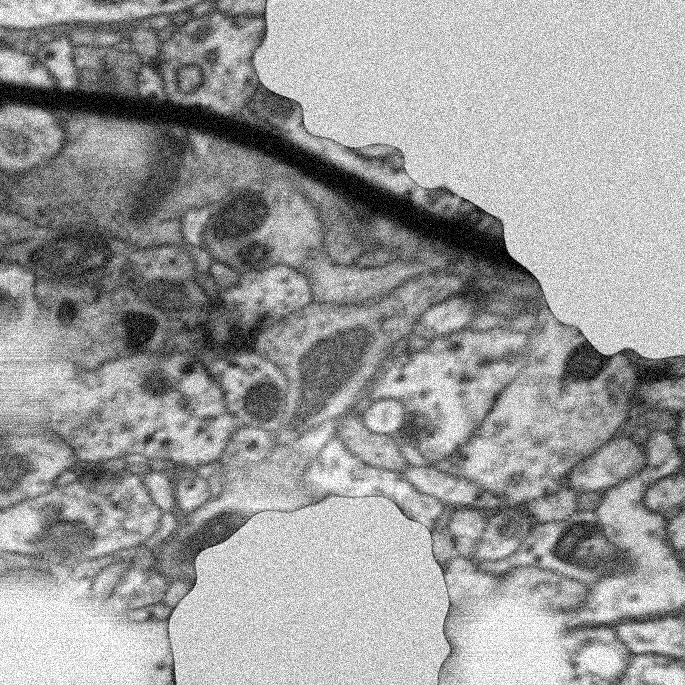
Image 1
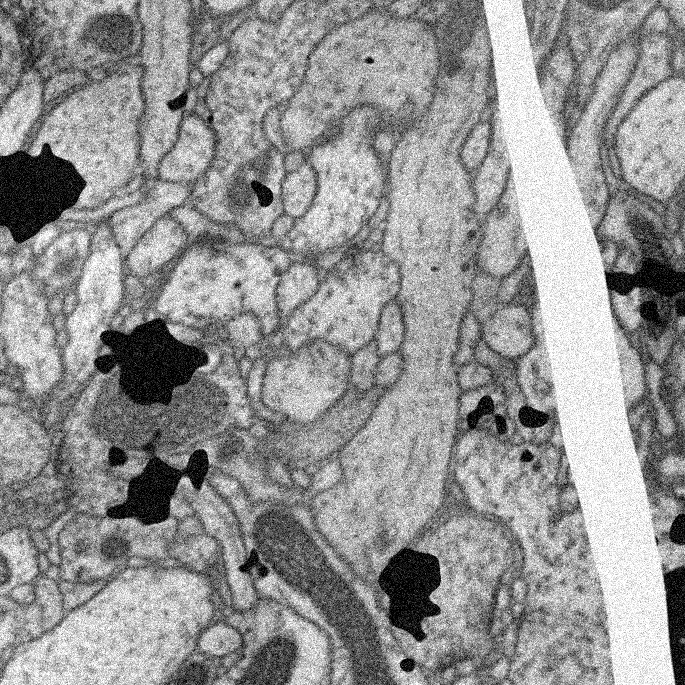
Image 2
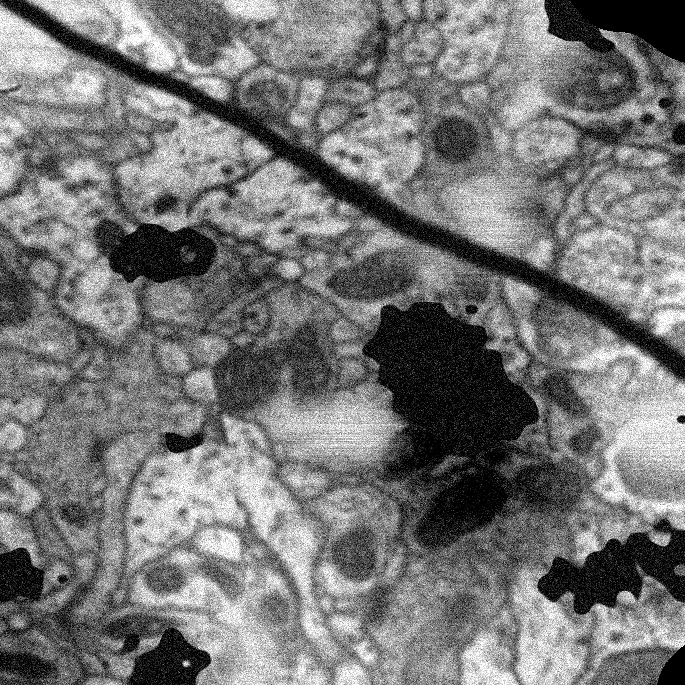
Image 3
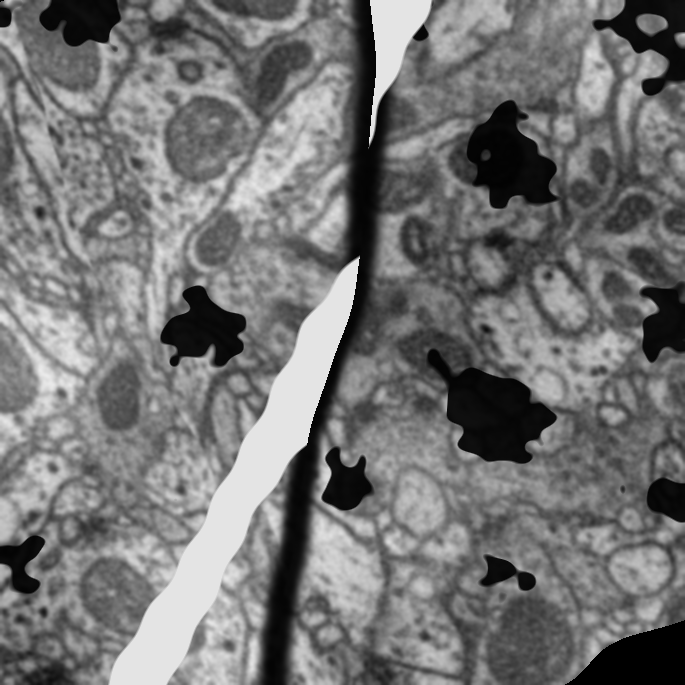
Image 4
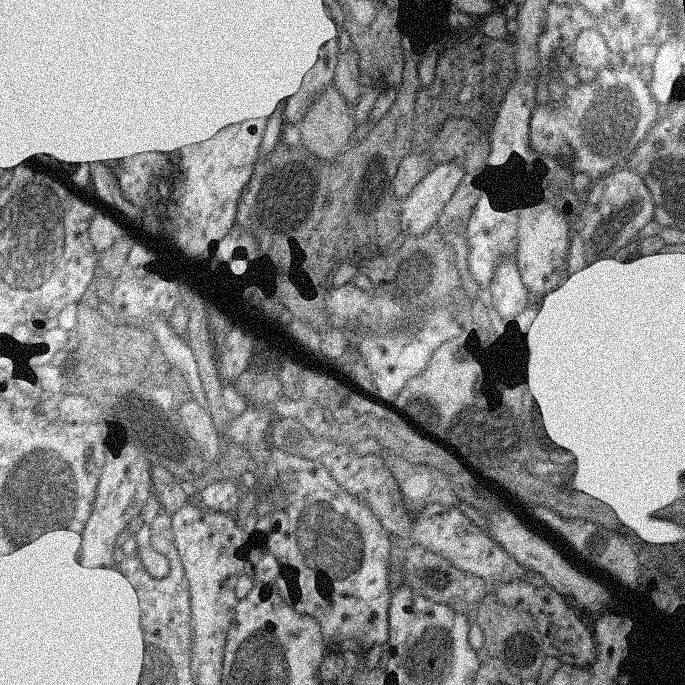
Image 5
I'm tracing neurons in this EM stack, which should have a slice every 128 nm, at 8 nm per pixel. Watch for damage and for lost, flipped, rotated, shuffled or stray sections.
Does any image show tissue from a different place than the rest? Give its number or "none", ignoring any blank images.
2

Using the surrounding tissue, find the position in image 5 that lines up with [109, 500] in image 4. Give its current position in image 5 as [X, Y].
[64, 333]

